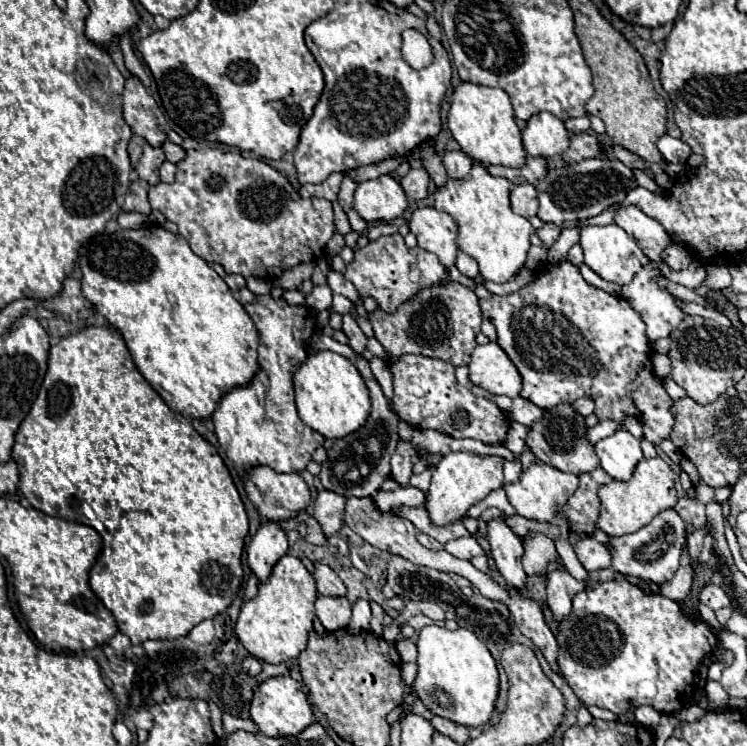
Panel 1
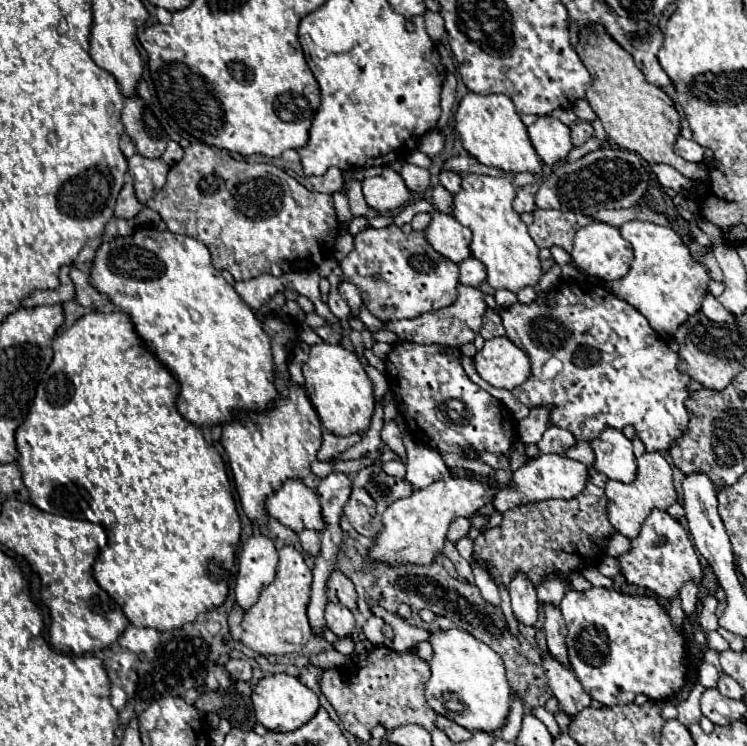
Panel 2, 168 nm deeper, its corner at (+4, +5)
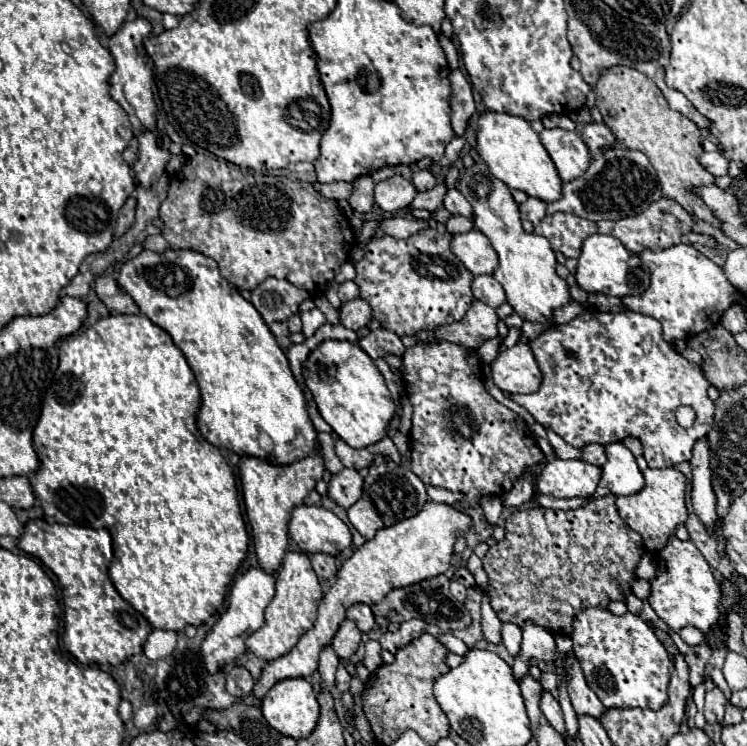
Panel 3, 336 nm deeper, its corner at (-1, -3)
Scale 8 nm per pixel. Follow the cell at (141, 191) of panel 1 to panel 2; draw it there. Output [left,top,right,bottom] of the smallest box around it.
[114,184,144,218]

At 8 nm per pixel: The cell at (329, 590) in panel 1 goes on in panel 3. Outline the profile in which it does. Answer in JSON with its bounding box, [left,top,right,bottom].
[347,604,375,632]

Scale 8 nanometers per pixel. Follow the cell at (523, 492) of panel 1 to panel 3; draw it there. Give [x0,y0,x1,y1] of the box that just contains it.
[537,460,601,498]

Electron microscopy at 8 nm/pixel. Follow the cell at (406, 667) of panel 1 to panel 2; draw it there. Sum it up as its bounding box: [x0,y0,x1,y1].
[386,612,430,654]

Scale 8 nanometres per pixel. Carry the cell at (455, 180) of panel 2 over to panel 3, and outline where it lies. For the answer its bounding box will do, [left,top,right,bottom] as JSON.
[443,188,473,218]

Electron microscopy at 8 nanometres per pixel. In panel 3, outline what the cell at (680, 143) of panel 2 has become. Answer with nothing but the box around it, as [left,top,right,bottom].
[699,152,729,176]

